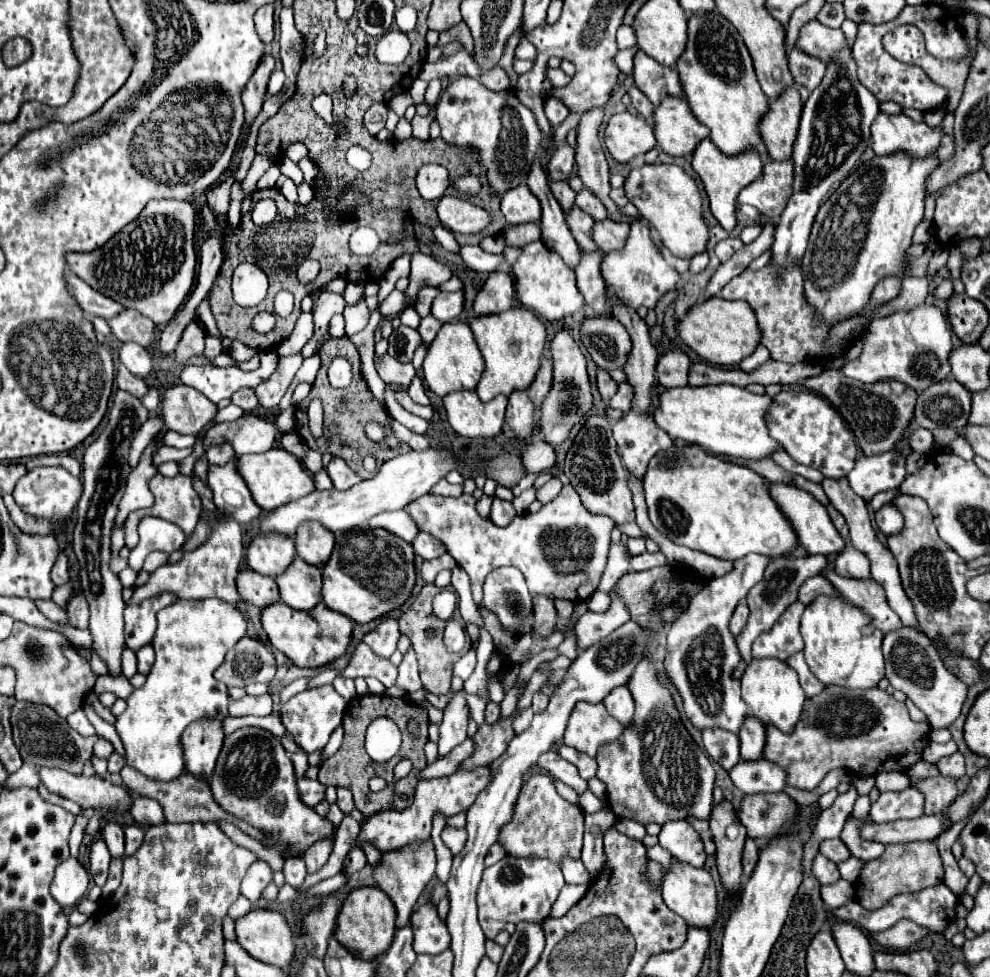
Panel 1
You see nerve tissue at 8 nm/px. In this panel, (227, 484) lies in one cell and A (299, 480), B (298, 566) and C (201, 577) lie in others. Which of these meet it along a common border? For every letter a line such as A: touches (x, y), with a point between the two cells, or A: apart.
A: touches (247, 487)
B: apart
C: touches (234, 519)

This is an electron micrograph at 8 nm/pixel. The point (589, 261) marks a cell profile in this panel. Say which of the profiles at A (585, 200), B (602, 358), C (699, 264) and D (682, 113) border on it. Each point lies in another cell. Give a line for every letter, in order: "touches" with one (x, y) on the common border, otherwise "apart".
A: apart
B: touches (601, 315)
C: apart
D: apart

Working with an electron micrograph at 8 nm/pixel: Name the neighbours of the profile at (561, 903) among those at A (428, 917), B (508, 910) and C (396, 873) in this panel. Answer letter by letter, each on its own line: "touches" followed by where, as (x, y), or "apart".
A: apart
B: touches (554, 900)
C: apart

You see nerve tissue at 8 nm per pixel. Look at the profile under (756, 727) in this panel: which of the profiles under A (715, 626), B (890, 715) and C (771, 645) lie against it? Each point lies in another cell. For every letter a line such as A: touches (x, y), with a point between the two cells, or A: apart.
A: touches (742, 724)
B: touches (765, 742)
C: apart

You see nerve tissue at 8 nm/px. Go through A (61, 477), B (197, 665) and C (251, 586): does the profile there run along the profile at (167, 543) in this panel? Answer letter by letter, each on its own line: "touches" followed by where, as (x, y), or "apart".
A: apart
B: apart
C: apart

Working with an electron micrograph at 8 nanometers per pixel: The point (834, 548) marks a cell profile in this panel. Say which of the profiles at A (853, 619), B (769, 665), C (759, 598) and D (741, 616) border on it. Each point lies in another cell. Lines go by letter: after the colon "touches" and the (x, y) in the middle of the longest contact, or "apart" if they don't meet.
A: apart
B: apart
C: touches (820, 554)
D: apart

